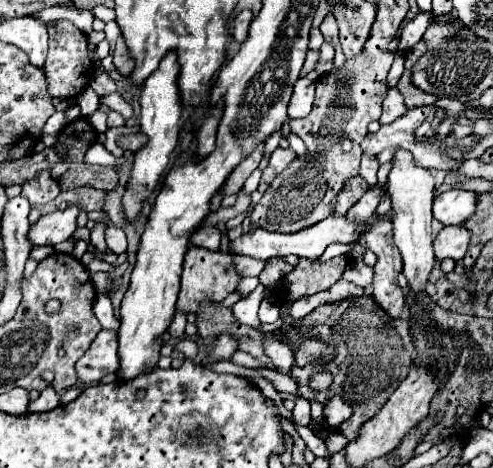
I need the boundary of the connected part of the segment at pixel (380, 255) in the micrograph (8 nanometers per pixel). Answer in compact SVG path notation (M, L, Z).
M373 215L373 223L369 223L363 239L367 249L377 255L371 295L391 317L401 317L405 309L405 295L397 283L397 275L403 269L403 261L393 243L391 219L387 215Z

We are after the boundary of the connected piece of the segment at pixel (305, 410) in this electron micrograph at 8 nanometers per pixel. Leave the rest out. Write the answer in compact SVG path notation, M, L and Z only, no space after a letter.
M279 392L279 396L282 399L290 399L295 402L295 413L293 413L295 422L300 426L308 426L311 421L310 403L303 397L285 392Z

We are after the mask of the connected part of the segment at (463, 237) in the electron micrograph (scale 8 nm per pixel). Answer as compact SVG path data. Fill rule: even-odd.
M445 225L433 241L435 257L437 259L451 257L455 261L461 261L463 255L467 253L469 235L471 235L469 229L465 229L463 225Z

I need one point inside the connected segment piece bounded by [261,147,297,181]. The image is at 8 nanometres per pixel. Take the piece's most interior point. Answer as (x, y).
(280, 160)

